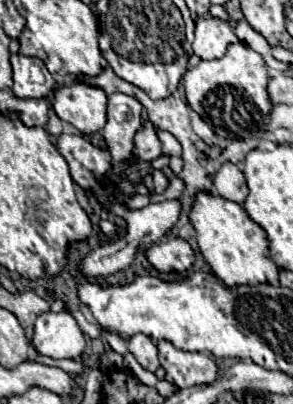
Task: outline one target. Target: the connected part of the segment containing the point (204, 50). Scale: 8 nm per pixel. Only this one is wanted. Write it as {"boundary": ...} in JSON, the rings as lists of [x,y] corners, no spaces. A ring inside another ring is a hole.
{"boundary":[[[214,17],[196,21],[196,37],[194,37],[192,49],[200,59],[220,59],[226,47],[236,41],[238,37],[226,21],[220,21]]]}

